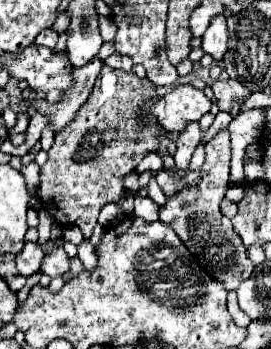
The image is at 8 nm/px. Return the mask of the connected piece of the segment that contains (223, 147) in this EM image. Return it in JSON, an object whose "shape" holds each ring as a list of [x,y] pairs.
{"shape":[[[222,129],[216,133],[214,139],[206,143],[206,161],[200,169],[200,183],[194,187],[184,187],[178,193],[170,195],[166,205],[160,207],[160,221],[170,225],[182,239],[182,243],[188,247],[188,251],[198,259],[198,263],[202,263],[202,267],[216,279],[224,279],[224,287],[232,291],[238,289],[238,285],[244,279],[248,279],[248,275],[254,271],[254,263],[248,259],[246,247],[242,239],[238,239],[236,231],[232,227],[222,225],[222,221],[226,219],[220,213],[220,203],[230,185],[228,171],[230,171],[230,133],[228,129]]]}

